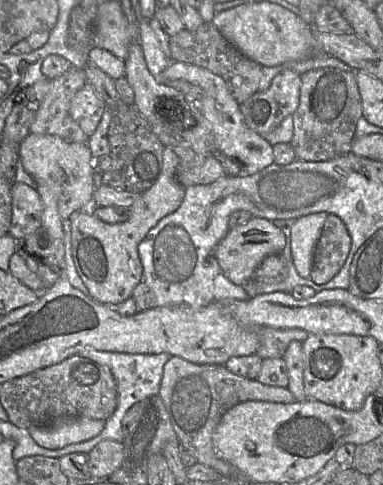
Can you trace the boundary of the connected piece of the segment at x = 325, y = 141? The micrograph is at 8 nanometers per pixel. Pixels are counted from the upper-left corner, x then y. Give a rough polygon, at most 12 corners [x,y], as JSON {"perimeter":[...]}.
{"perimeter":[[356,71],[300,75],[297,159],[352,151],[363,115]]}

